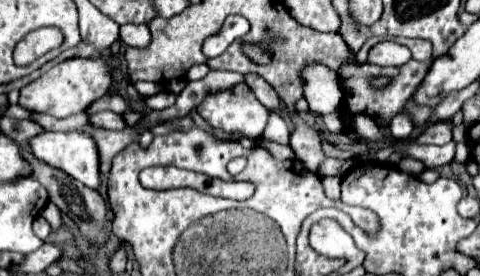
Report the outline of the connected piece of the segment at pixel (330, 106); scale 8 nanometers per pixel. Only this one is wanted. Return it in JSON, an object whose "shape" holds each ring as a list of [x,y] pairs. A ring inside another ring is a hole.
{"shape":[[[310,65],[306,73],[306,101],[312,113],[338,113],[344,103],[344,93],[334,85],[334,77],[330,77],[330,69],[322,69],[322,65]]]}

